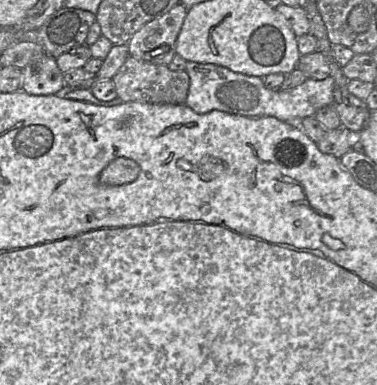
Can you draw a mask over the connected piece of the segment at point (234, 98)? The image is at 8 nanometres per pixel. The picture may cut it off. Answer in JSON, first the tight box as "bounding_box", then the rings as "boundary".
{"bounding_box":[185,61,334,128],"boundary":[[[188,61],[187,74],[190,86],[185,105],[199,114],[218,110],[246,117],[275,117],[294,127],[301,128],[305,117],[315,116],[317,110],[334,104],[334,81],[332,77],[324,80],[307,79],[291,90],[268,89],[263,78],[234,72],[226,67]]]}

